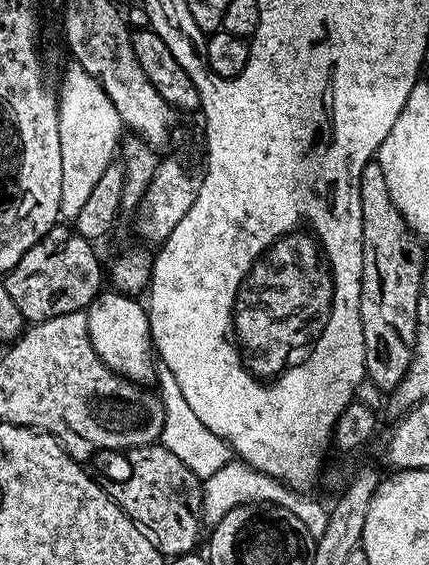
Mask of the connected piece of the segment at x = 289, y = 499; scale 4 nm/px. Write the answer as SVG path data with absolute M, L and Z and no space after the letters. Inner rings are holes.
M232 459L219 471L209 475L203 481L203 525L210 527L221 523L221 519L233 507L238 505L280 505L305 523L308 538L317 539L325 535L325 523L329 512L328 506L322 505L315 495L300 495L296 490L288 489L281 481L274 481L269 475L251 469L245 462Z

